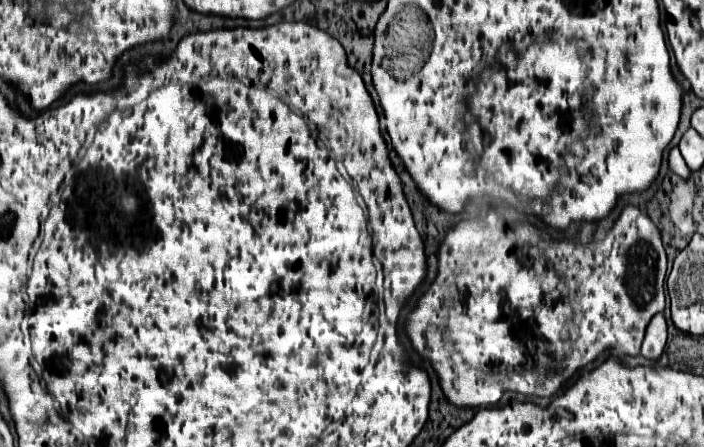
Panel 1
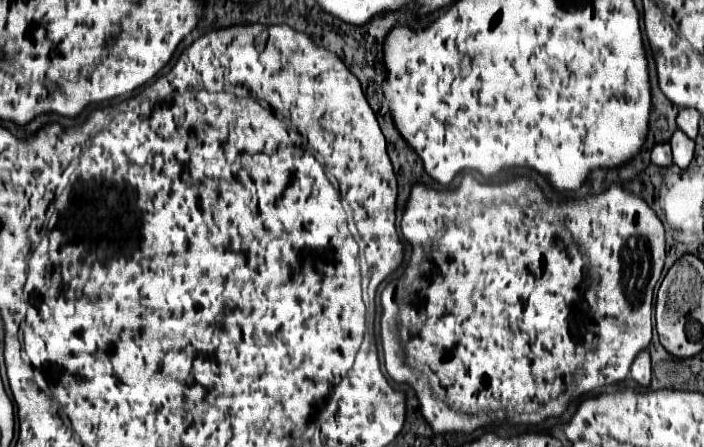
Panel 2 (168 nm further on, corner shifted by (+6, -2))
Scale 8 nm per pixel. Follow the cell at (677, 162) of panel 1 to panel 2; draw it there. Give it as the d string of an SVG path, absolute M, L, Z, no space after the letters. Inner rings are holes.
M668 142L656 144L650 154L652 154L652 162L658 164L658 166L668 166L668 164L672 164L672 154L670 154L670 144L668 144Z

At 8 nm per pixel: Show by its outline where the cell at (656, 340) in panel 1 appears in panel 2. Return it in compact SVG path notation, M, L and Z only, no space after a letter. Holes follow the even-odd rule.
M644 350L632 364L632 372L630 372L632 380L642 386L642 388L648 388L650 386L650 378L652 378L652 372L650 372L650 354L648 350Z

